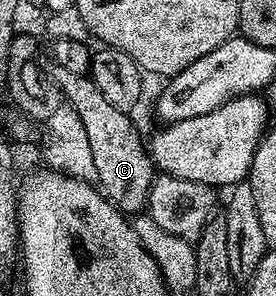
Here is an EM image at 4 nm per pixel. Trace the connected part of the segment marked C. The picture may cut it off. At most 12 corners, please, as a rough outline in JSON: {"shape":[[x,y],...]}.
{"shape":[[45,74],[77,110],[102,193],[122,213],[148,203],[157,172],[126,111],[92,77]]}

